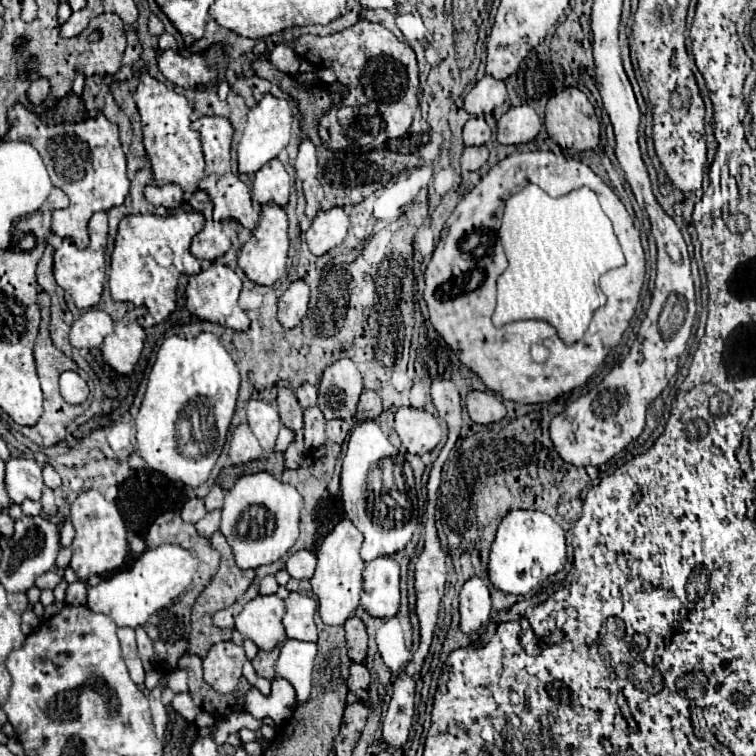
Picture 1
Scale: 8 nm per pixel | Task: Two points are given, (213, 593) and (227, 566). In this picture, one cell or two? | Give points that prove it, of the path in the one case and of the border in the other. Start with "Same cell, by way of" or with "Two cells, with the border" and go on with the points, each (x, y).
Same cell, by way of (218, 580)

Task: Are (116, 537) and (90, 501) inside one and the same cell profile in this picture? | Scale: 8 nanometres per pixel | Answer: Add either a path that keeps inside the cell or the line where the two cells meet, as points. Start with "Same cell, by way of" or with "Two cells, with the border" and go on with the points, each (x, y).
Same cell, by way of (114, 513)

